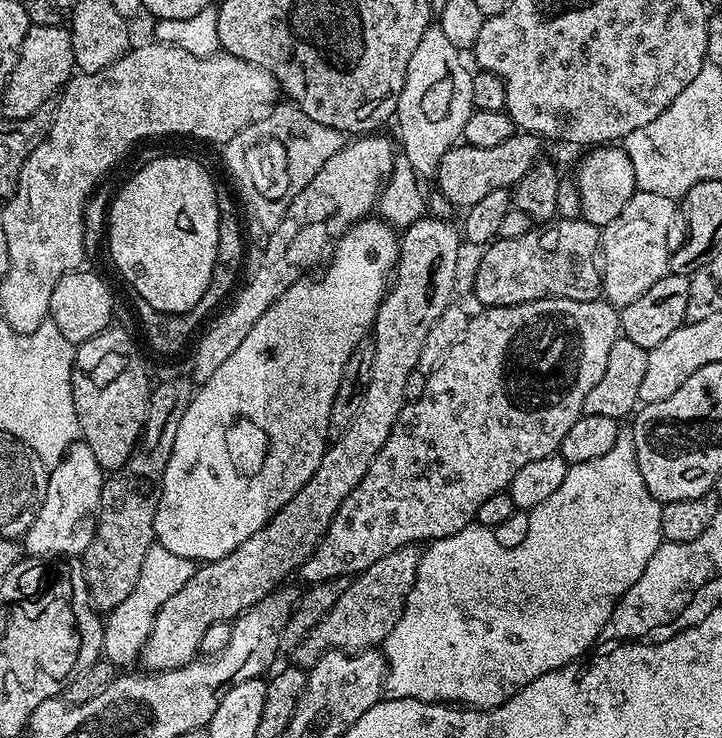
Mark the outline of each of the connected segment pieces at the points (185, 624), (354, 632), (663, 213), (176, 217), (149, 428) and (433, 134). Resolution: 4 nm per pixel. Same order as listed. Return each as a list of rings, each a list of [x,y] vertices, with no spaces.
[[[431,214],[425,217],[425,220],[416,218],[412,225],[399,233],[400,251],[396,254],[394,275],[384,294],[384,300],[380,303],[380,309],[376,311],[374,339],[371,341],[374,370],[370,370],[370,386],[366,386],[366,398],[362,398],[362,406],[358,414],[354,414],[354,422],[350,422],[350,426],[346,426],[346,430],[335,437],[333,444],[331,441],[327,445],[322,462],[318,462],[318,470],[314,470],[310,482],[306,482],[306,486],[302,486],[302,490],[298,490],[298,494],[294,494],[294,498],[290,498],[286,506],[278,509],[272,520],[266,522],[262,530],[258,530],[258,534],[250,534],[250,538],[246,538],[242,546],[230,550],[226,558],[201,563],[194,578],[190,578],[190,582],[186,582],[186,586],[182,586],[182,590],[178,590],[178,594],[174,594],[174,598],[170,598],[162,606],[162,610],[158,610],[154,626],[138,657],[141,669],[150,672],[174,670],[197,659],[202,634],[206,634],[206,630],[210,630],[214,622],[235,620],[247,608],[254,606],[254,602],[262,602],[262,598],[281,587],[291,572],[293,575],[302,567],[306,558],[310,558],[312,551],[320,545],[334,514],[338,514],[338,506],[346,502],[346,494],[350,494],[350,490],[354,490],[354,486],[358,486],[358,482],[366,478],[370,462],[374,462],[378,450],[386,446],[386,438],[390,438],[390,430],[394,430],[398,414],[404,409],[406,382],[410,382],[410,374],[418,369],[422,342],[426,342],[426,334],[430,334],[430,326],[438,322],[442,310],[446,310],[446,306],[454,300],[452,291],[456,288],[456,263],[460,260],[460,244],[462,245],[461,229],[457,225],[455,228],[451,219]]]
[[[407,544],[394,554],[386,554],[386,558],[378,558],[374,566],[365,572],[359,573],[355,578],[349,579],[348,589],[340,595],[338,602],[306,634],[298,647],[291,649],[299,667],[307,670],[319,662],[326,652],[367,652],[383,645],[384,639],[398,626],[398,618],[402,618],[402,610],[406,606],[406,598],[416,581],[418,562],[421,549],[414,544]]]
[[[637,190],[630,202],[622,206],[622,214],[618,214],[614,222],[603,225],[600,233],[603,299],[613,306],[623,306],[646,294],[658,278],[669,275],[670,258],[683,240],[681,205],[670,198],[662,198],[662,194]]]
[[[160,156],[149,164],[144,164],[124,185],[120,193],[112,200],[112,209],[108,212],[108,252],[112,255],[112,264],[120,271],[120,276],[133,288],[139,299],[150,302],[150,306],[159,312],[175,314],[177,312],[188,312],[194,306],[198,306],[198,298],[206,294],[206,286],[210,286],[210,278],[214,274],[214,262],[218,254],[218,202],[216,201],[217,181],[212,181],[212,176],[196,160],[188,156]]]
[[[191,379],[164,380],[153,387],[152,397],[146,410],[144,433],[132,457],[105,479],[100,499],[100,517],[96,519],[94,538],[90,546],[82,553],[84,577],[88,583],[88,593],[92,599],[92,607],[101,614],[107,614],[118,606],[118,602],[126,602],[130,590],[138,582],[138,574],[142,570],[142,562],[146,562],[146,550],[156,540],[154,530],[154,514],[160,501],[160,487],[164,484],[166,462],[170,462],[170,454],[174,450],[174,438],[178,435],[178,425],[182,422],[182,414],[186,414],[186,406],[190,406],[194,384]]]
[[[431,24],[407,67],[394,124],[398,126],[403,159],[421,179],[435,179],[443,155],[461,141],[466,121],[474,110],[471,93],[473,73],[466,68],[460,56],[460,50],[446,38],[439,24]]]

